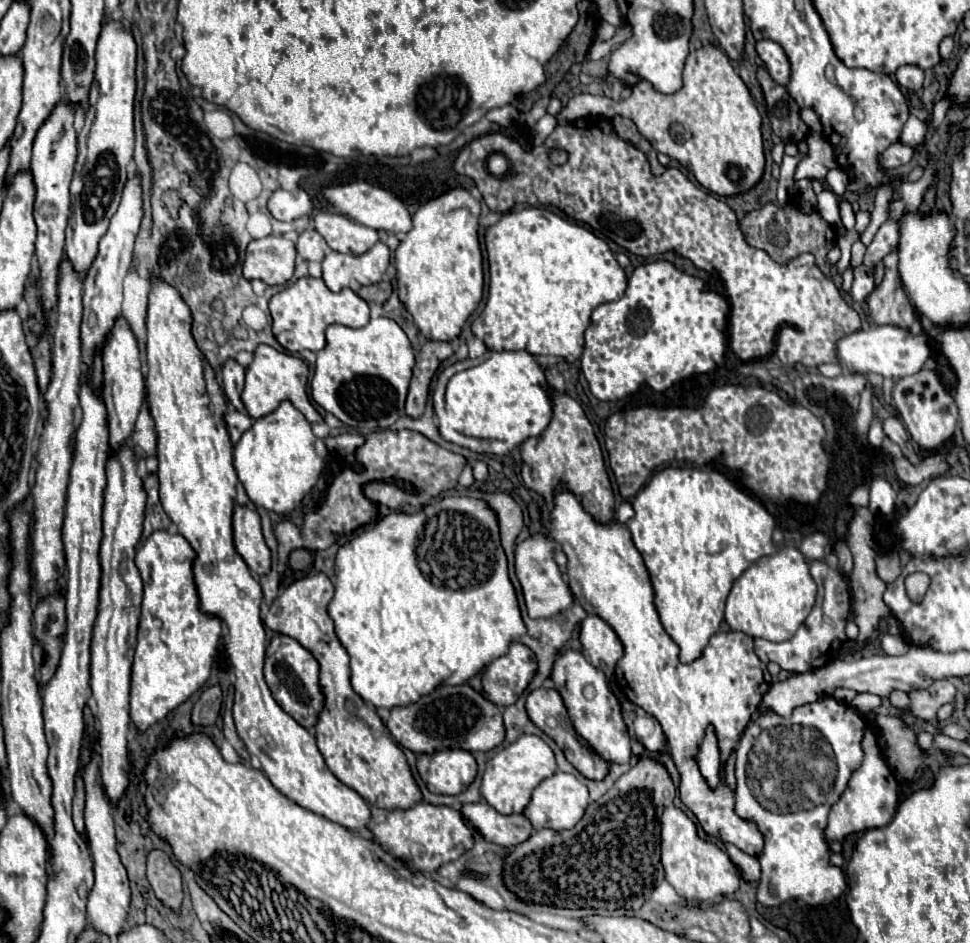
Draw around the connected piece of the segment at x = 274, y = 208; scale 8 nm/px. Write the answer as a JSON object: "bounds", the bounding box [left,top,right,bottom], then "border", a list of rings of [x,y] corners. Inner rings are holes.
{"bounds":[269,187,313,221],"border":[[[300,187],[293,191],[277,189],[269,199],[269,211],[279,221],[293,221],[297,217],[311,213],[311,209],[313,209],[311,197]]]}

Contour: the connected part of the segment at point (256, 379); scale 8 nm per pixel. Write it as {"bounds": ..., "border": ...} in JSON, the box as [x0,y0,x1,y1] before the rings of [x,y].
{"bounds":[241,345,323,423],"border":[[[259,345],[255,349],[253,363],[245,371],[245,389],[241,393],[245,411],[249,413],[251,419],[261,419],[273,413],[273,409],[277,409],[281,401],[291,401],[305,415],[309,423],[323,423],[323,417],[317,413],[317,409],[311,405],[307,397],[307,375],[309,367],[301,359],[281,353],[269,345]]]}

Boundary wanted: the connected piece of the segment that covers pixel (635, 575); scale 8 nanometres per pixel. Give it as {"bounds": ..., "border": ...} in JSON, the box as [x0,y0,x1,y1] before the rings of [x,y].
{"bounds":[543,487,771,857],"border":[[[559,487],[555,491],[555,501],[553,501],[551,507],[553,509],[549,511],[549,515],[547,517],[543,515],[543,521],[545,521],[549,535],[563,547],[563,551],[569,559],[569,563],[567,563],[569,587],[571,587],[573,595],[577,597],[577,601],[581,603],[581,607],[589,615],[599,615],[603,621],[607,621],[609,627],[621,639],[625,655],[615,667],[615,681],[617,681],[619,687],[623,687],[629,701],[643,707],[647,713],[651,713],[661,723],[661,727],[667,735],[669,753],[671,753],[671,757],[673,757],[673,761],[675,761],[675,765],[681,773],[681,787],[679,787],[681,801],[695,813],[695,817],[699,819],[705,833],[715,835],[723,843],[733,843],[735,847],[739,847],[747,855],[759,857],[761,851],[763,851],[763,835],[759,833],[759,829],[751,821],[739,819],[735,815],[733,793],[723,783],[715,791],[711,791],[707,787],[707,781],[701,777],[697,763],[693,759],[693,755],[697,753],[697,749],[703,741],[705,727],[709,723],[713,723],[715,731],[717,731],[717,739],[719,739],[721,757],[725,761],[727,755],[739,745],[739,737],[741,737],[745,725],[749,723],[751,715],[757,711],[757,705],[761,703],[761,697],[769,689],[771,675],[767,671],[767,665],[755,655],[753,639],[745,633],[721,631],[721,633],[715,633],[709,639],[709,645],[705,645],[705,651],[701,653],[699,659],[695,659],[693,663],[687,663],[687,665],[681,663],[679,661],[679,647],[665,633],[665,629],[659,621],[659,615],[655,611],[653,587],[651,587],[651,581],[649,581],[649,573],[645,569],[645,563],[643,563],[639,551],[635,549],[635,545],[631,541],[631,533],[617,521],[613,521],[609,525],[597,523],[589,513],[583,511],[581,503],[565,487]]]}

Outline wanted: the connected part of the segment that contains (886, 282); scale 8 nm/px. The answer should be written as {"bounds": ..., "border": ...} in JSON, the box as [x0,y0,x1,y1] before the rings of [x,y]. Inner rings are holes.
{"bounds":[867,251,917,329],"border":[[[891,251],[883,257],[885,275],[879,287],[869,295],[867,305],[875,323],[879,325],[899,325],[909,329],[917,319],[915,307],[901,283],[897,269],[897,251]]]}

